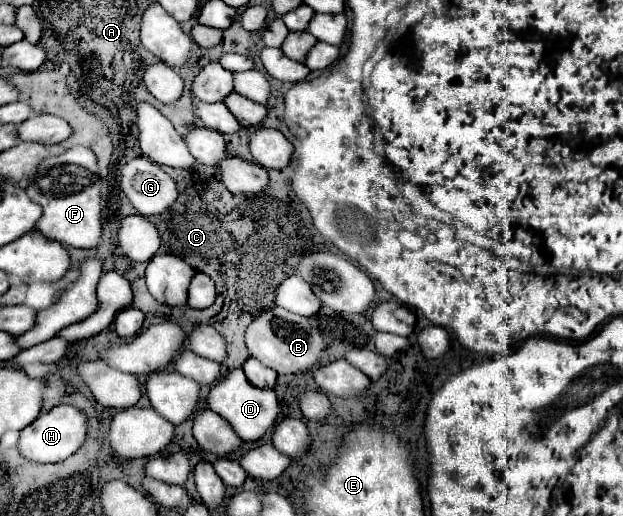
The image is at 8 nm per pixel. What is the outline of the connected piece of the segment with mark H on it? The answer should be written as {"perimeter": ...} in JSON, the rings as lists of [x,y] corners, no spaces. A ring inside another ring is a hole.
{"perimeter":[[[58,405],[46,413],[42,413],[34,423],[20,431],[20,453],[38,463],[58,463],[74,455],[88,435],[88,419],[86,415],[72,405]]]}

